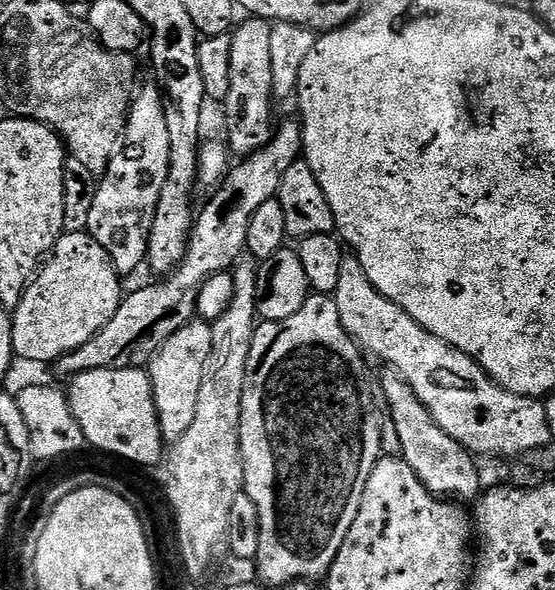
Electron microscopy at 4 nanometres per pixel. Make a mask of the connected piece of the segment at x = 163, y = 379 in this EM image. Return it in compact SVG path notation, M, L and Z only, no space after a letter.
M192 319L174 337L163 343L152 357L146 370L154 389L154 405L158 413L158 425L165 440L175 441L190 429L198 406L198 392L202 385L202 369L212 352L212 325L209 320Z

